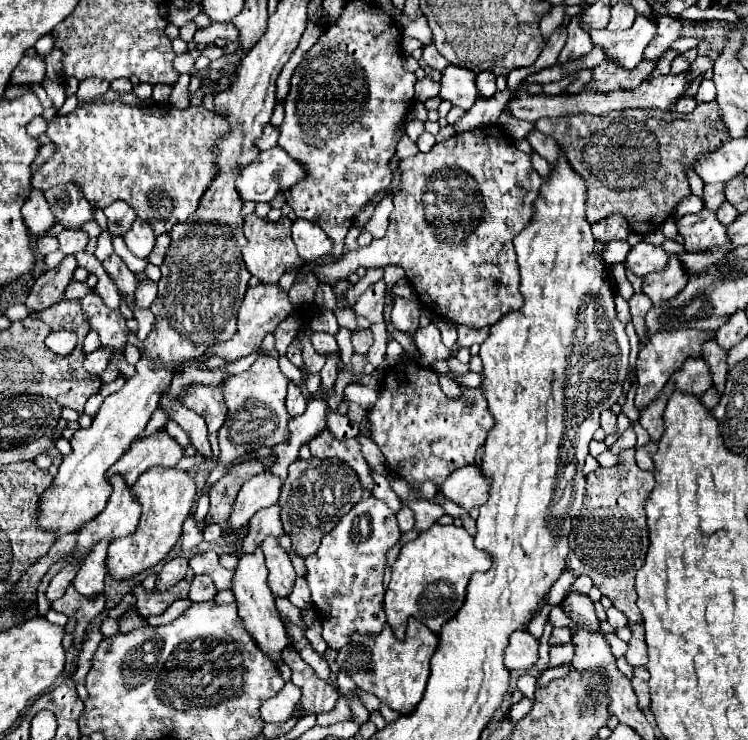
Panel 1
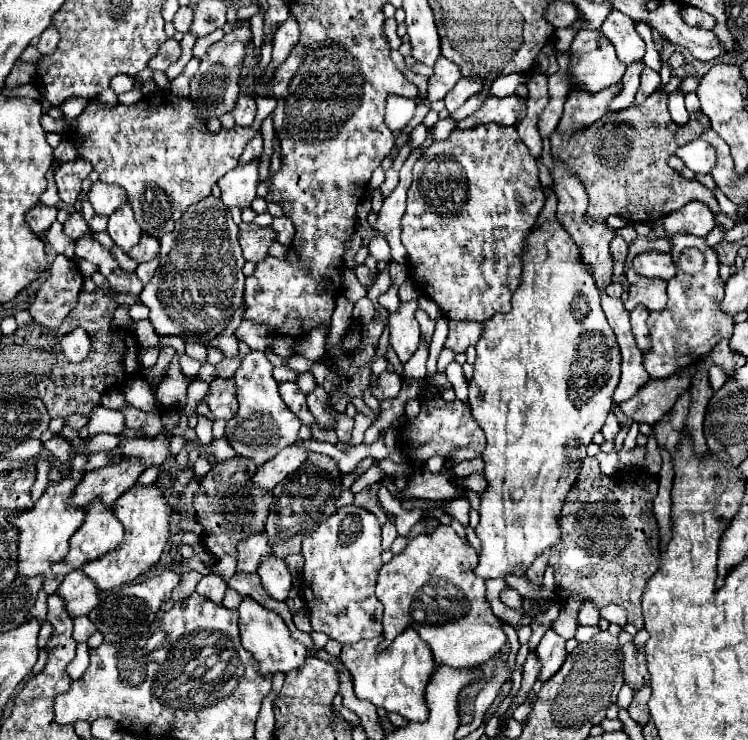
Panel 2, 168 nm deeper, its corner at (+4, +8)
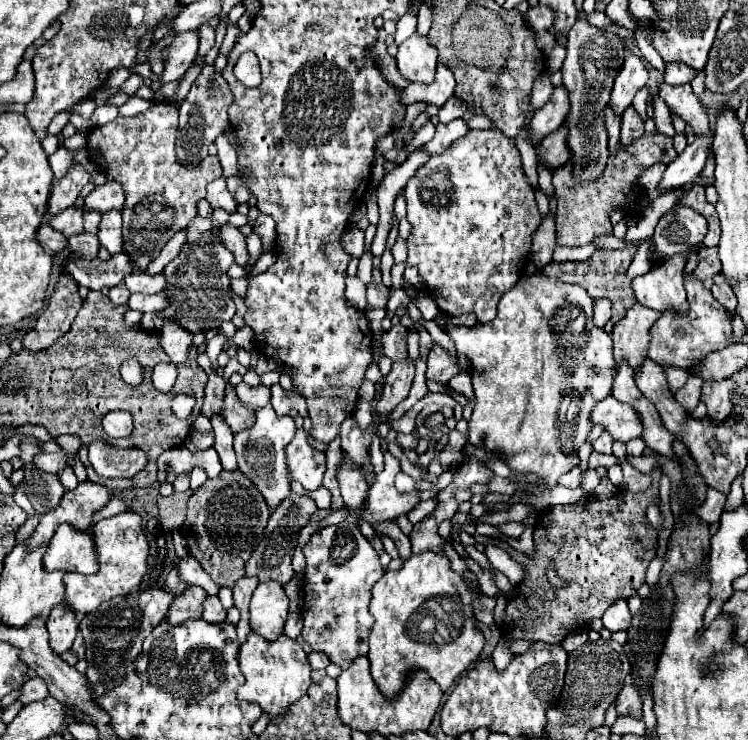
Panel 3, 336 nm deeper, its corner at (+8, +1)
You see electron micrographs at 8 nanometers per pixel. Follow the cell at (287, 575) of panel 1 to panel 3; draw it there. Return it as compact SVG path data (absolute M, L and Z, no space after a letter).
M278 581L260 583L250 601L250 625L256 633L276 639L284 631L288 597Z

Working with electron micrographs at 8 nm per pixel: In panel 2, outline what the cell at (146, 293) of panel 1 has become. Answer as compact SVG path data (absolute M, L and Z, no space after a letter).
M154 258L154 260L148 260L148 262L142 262L140 266L138 266L138 270L136 270L136 274L138 274L138 278L140 278L140 282L142 284L148 284L150 282L150 278L152 278L152 274L156 272L156 268L158 268L158 258Z

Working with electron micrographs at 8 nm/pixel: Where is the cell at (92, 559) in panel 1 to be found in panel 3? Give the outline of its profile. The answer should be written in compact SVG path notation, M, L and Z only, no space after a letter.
M68 603L54 605L46 625L48 625L48 633L50 633L52 651L56 651L58 655L68 651L78 633L78 617L70 609L70 605Z

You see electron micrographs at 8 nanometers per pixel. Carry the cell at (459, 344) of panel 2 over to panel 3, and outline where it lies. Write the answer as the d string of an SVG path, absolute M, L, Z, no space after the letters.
M432 345L428 355L428 371L426 377L438 383L448 383L452 375L460 373L460 355L450 355L444 347Z

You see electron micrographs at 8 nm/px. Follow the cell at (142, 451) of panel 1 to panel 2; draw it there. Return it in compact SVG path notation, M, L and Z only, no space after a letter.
M124 458L120 466L104 466L90 470L84 474L84 480L76 488L76 496L72 496L72 502L86 508L98 498L104 506L112 506L126 490L136 484L142 472L144 468L138 458Z

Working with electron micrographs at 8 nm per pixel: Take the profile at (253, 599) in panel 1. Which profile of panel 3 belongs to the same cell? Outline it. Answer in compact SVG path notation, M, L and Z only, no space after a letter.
M250 631L248 639L240 645L238 661L240 661L240 669L246 677L246 685L238 689L238 697L244 701L258 703L272 717L278 713L284 713L284 709L290 703L294 703L296 699L300 699L312 683L310 681L312 669L310 669L304 649L284 633L278 639L268 641L264 637L260 637L258 633Z

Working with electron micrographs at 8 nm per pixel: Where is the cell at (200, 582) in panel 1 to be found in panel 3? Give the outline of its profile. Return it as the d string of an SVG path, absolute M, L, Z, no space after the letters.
M208 595L204 599L204 613L202 617L208 621L208 623L220 623L226 619L226 609L222 607L220 599L216 595Z

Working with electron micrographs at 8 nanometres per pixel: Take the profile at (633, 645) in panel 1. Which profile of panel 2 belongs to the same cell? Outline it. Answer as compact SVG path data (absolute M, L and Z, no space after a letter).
M632 642L624 644L624 678L626 684L632 690L640 690L648 682L648 670L646 670L646 656L644 650L636 650Z

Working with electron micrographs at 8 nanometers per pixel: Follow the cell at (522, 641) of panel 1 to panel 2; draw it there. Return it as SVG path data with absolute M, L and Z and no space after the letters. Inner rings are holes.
M438 526L432 534L416 536L402 554L384 564L376 584L376 596L384 606L384 640L376 650L386 650L398 634L414 628L428 642L438 666L476 668L500 656L508 638L490 610L484 580L474 574L476 562L476 550L462 542L452 526ZM414 612L422 612L422 620L416 620Z

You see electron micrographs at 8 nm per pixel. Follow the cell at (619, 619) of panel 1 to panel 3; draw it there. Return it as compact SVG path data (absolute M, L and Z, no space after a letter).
M616 601L616 605L612 605L604 617L602 617L602 623L608 631L626 631L628 625L630 625L630 611L628 611L628 605L626 601Z

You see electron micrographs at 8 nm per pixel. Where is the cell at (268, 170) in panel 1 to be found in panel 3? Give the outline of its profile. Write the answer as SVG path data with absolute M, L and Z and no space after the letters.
M224 177L208 183L206 199L212 205L212 209L224 209L228 213L236 213L236 209L238 209L238 203L236 203L234 195L228 191Z

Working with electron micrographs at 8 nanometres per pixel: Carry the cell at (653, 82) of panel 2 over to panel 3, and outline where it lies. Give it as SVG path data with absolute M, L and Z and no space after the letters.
M630 105L624 111L624 117L622 117L622 133L620 133L620 139L622 139L624 145L630 145L636 137L642 137L642 135L644 135L644 119L636 111L636 107Z

